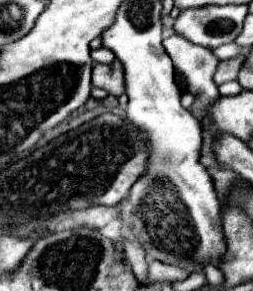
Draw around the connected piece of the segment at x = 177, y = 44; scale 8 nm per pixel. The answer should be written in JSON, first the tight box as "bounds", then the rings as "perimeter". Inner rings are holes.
{"bounds":[164,34,220,114],"perimeter":[[[172,34],[164,40],[164,48],[172,58],[174,66],[186,76],[190,92],[196,96],[192,110],[196,114],[204,114],[206,108],[220,98],[218,86],[214,84],[212,76],[220,64],[210,48],[198,46],[182,38],[180,34]]]}

